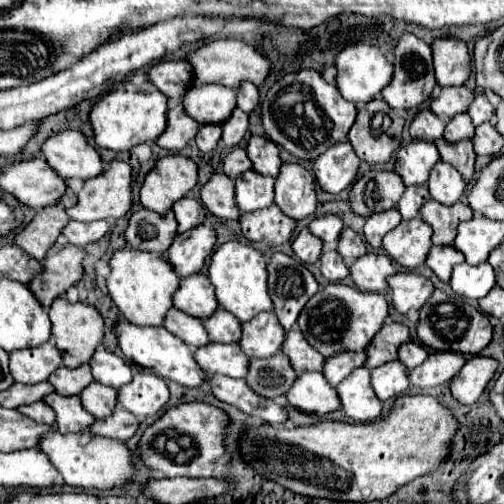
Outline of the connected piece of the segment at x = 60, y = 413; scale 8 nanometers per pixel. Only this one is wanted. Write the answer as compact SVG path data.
M49 393L47 397L43 397L43 401L47 401L47 405L55 411L59 433L77 433L87 429L91 421L95 421L95 417L83 409L77 395Z

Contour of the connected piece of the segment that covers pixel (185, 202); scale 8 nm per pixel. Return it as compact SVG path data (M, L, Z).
M183 197L179 199L175 205L173 205L173 213L177 217L177 223L179 223L179 229L177 233L183 233L183 231L189 231L191 227L199 225L205 221L205 207L191 199L191 197Z

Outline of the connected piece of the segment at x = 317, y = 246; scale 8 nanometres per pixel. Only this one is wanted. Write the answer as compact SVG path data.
M301 229L301 233L295 237L295 241L291 243L295 255L303 261L303 263L317 263L319 261L319 253L323 247L323 241L315 235L311 235L309 229Z

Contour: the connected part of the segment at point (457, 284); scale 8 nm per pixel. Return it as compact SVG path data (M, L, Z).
M459 263L453 269L449 285L461 297L481 299L493 289L495 273L489 263L479 263L479 265Z

